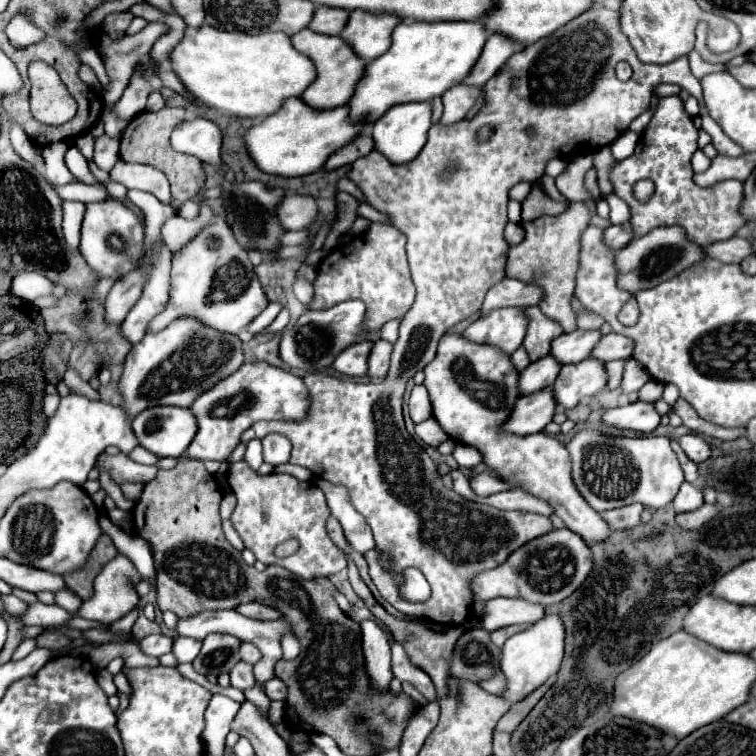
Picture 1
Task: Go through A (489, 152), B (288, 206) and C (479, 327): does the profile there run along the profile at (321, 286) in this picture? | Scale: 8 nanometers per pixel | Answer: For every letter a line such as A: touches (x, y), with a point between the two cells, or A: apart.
A: touches (408, 266)
B: apart
C: apart

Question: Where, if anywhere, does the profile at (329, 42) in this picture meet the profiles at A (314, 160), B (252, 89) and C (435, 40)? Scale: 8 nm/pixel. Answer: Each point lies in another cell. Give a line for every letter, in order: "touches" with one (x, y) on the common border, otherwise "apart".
A: touches (321, 109)
B: touches (308, 59)
C: touches (356, 83)

